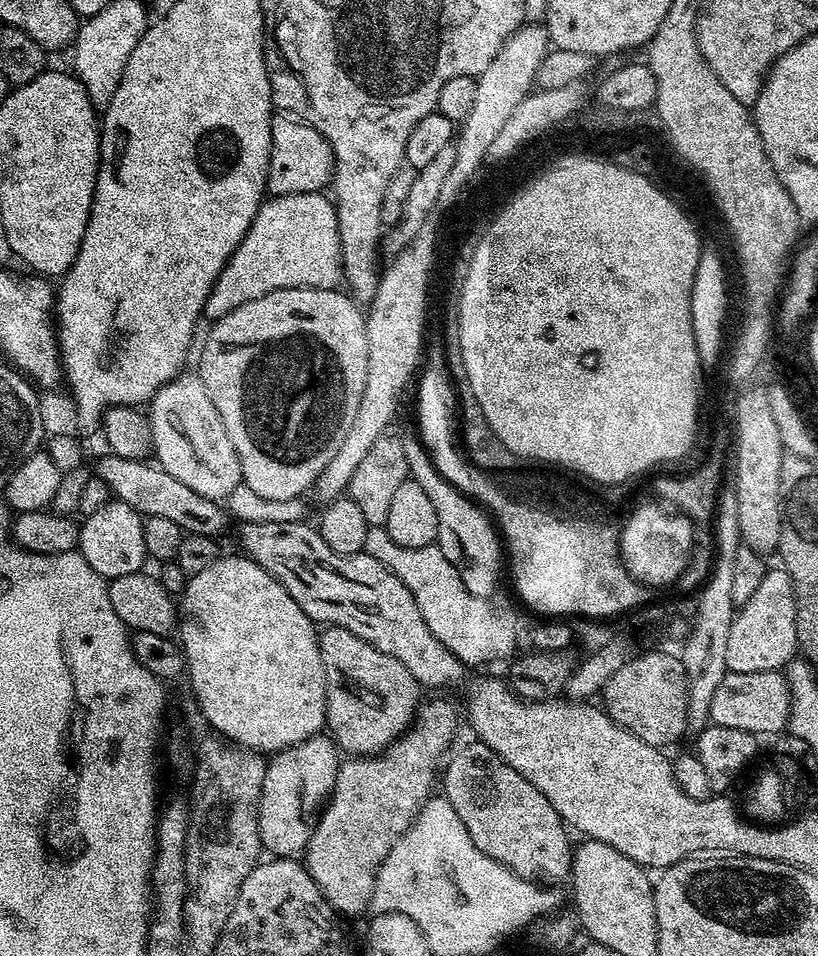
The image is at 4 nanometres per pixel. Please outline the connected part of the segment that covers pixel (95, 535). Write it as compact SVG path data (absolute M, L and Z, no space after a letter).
M117 498L109 499L107 504L102 505L94 514L84 516L80 524L80 543L78 551L82 558L98 574L108 580L118 578L122 574L134 574L145 567L144 560L148 556L146 542L142 542L142 516Z

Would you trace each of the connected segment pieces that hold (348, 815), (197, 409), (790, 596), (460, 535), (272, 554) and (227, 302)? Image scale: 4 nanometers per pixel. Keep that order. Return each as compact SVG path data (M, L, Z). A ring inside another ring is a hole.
M425 701L417 709L411 726L390 747L374 756L349 757L341 763L332 795L304 851L308 872L341 915L367 911L377 872L389 850L416 819L421 805L433 791L434 774L445 759L457 722L458 712L450 701ZM364 830L374 830L374 834L364 834ZM368 836L374 836L370 838L372 846L360 844Z
M195 371L187 372L161 386L150 401L154 460L195 494L220 502L242 484L238 454L218 410L214 410L214 402L210 402L210 394L206 394L202 378Z
M782 566L769 567L756 593L735 613L726 645L729 672L754 674L787 669L798 652L796 642L796 603L790 574Z
M405 435L402 439L402 454L406 454L408 475L424 493L430 497L434 514L438 514L438 534L435 545L446 554L450 566L458 570L458 578L475 596L491 597L496 583L500 580L500 560L502 564L502 540L498 529L490 519L489 513L477 504L471 496L458 491L446 477L438 471L428 449L415 435Z
M308 522L295 524L241 523L240 544L249 560L255 560L283 586L317 625L350 630L370 646L398 658L425 689L456 688L464 680L466 665L426 626L422 610L410 590L389 568L362 551L353 556L334 554L319 531Z
M291 192L285 196L272 196L261 204L254 222L250 222L250 230L242 238L242 242L234 250L234 254L224 263L220 277L212 283L208 300L204 303L203 315L209 321L221 320L230 310L242 306L242 302L250 302L254 298L262 298L262 294L270 294L279 288L334 288L341 287L344 278L344 263L340 253L340 231L336 206L331 199L319 192Z

